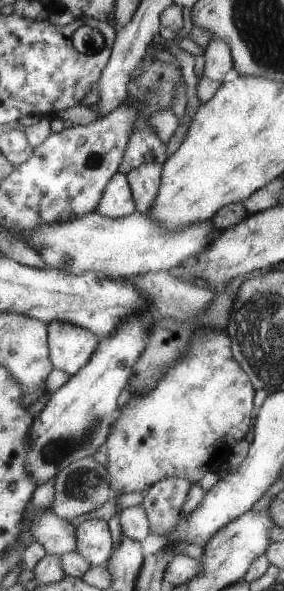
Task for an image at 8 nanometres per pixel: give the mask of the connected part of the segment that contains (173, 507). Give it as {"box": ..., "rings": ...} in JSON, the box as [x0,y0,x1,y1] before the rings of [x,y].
{"box":[140,477,191,556],"rings":[[[169,477],[156,482],[145,492],[140,505],[146,508],[152,532],[150,538],[142,542],[145,556],[165,547],[165,538],[178,528],[179,514],[191,486],[190,480]]]}

